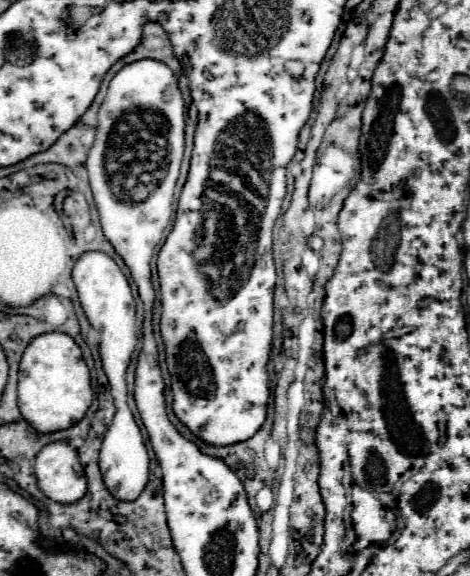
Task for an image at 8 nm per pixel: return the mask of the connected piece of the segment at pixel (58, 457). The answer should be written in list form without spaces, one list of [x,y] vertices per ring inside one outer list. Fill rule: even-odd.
[[[68,441],[48,443],[36,455],[38,485],[56,503],[74,503],[86,493],[86,475],[78,451]]]

